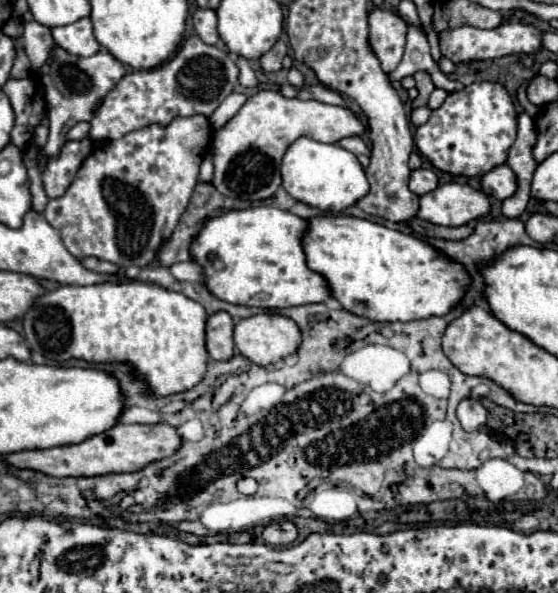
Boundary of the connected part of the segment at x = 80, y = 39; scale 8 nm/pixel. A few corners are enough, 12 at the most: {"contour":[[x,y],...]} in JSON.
{"contour":[[90,18],[56,26],[56,46],[74,56],[92,56],[100,44]]}

